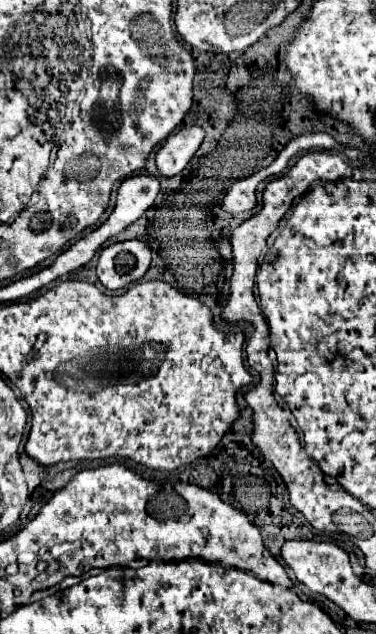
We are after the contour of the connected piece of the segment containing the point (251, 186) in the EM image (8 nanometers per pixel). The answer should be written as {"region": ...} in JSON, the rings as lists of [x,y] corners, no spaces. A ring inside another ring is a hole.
{"region":[[[281,151],[279,157],[271,165],[263,167],[261,171],[253,173],[247,179],[235,181],[229,187],[229,191],[225,193],[225,197],[221,199],[221,209],[227,211],[227,213],[249,213],[249,211],[253,211],[255,209],[255,201],[257,201],[255,199],[257,185],[261,181],[265,181],[267,177],[271,177],[273,173],[281,173],[287,167],[291,157],[293,157],[293,151]]]}

